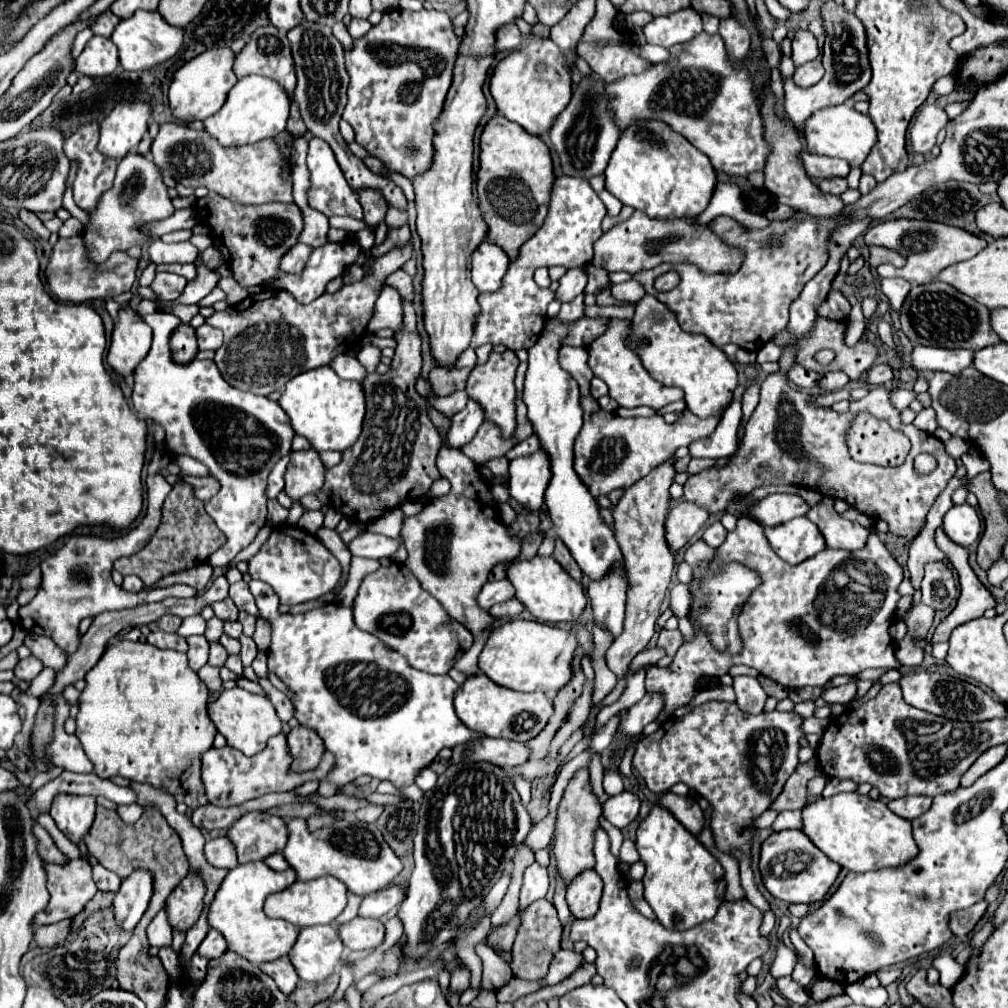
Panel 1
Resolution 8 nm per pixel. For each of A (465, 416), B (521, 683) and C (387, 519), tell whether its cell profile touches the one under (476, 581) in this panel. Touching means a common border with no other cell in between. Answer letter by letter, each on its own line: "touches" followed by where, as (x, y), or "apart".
A: touches (451, 447)
B: touches (485, 642)
C: touches (401, 525)

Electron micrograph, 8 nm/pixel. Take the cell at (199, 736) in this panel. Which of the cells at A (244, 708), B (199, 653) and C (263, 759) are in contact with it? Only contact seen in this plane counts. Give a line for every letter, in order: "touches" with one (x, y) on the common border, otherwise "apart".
A: touches (211, 720)
B: touches (189, 664)
C: touches (200, 775)

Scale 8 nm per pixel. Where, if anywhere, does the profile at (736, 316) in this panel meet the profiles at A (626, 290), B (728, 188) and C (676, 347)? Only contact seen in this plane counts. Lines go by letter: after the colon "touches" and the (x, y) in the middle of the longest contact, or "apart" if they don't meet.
A: touches (639, 283)
B: touches (739, 221)
C: touches (679, 324)

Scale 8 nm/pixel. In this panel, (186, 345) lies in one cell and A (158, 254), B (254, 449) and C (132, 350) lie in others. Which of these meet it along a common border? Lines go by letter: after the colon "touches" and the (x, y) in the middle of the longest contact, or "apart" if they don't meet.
A: apart
B: touches (170, 350)
C: apart

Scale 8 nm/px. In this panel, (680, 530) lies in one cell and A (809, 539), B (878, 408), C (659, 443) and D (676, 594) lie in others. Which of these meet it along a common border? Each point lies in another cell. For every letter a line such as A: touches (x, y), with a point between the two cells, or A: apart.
A: apart
B: touches (697, 505)
C: apart
D: apart

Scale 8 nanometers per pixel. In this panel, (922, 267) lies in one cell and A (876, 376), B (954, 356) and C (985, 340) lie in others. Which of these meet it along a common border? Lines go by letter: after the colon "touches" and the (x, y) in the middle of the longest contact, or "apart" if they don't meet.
A: apart
B: apart
C: touches (924, 283)

